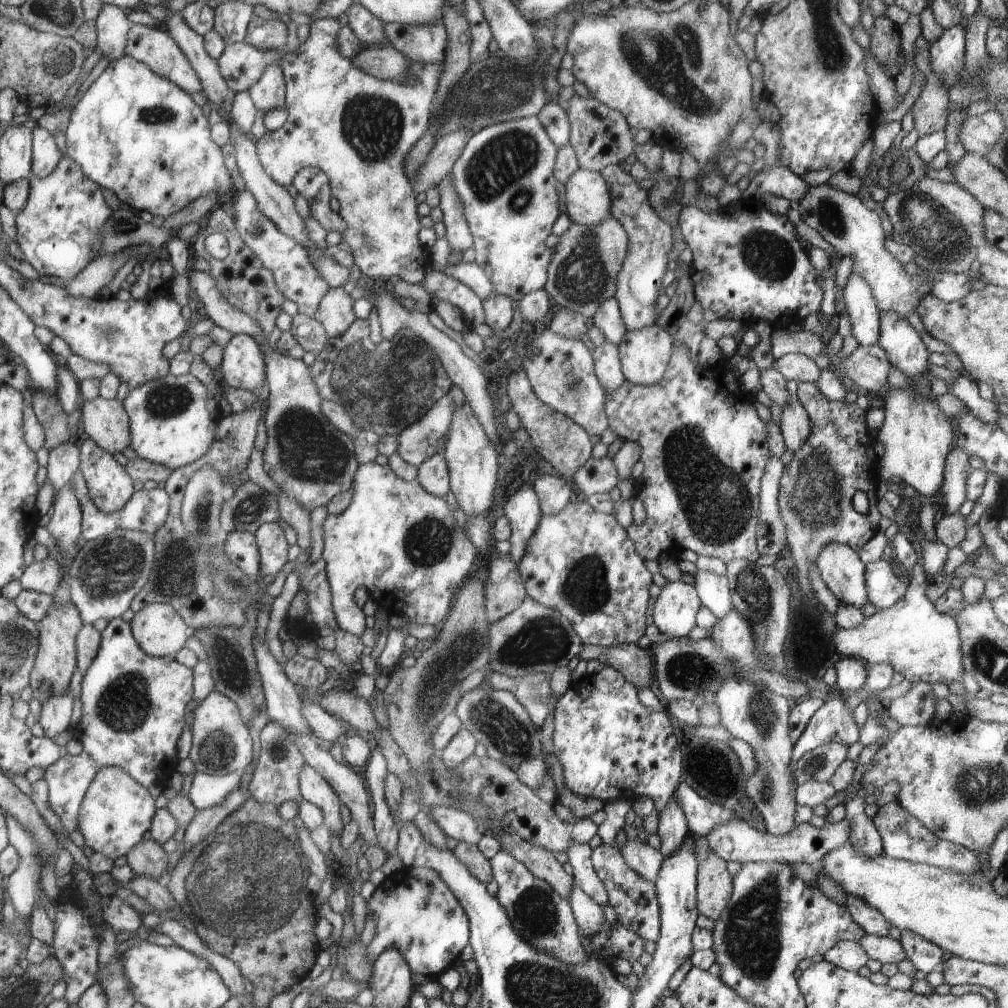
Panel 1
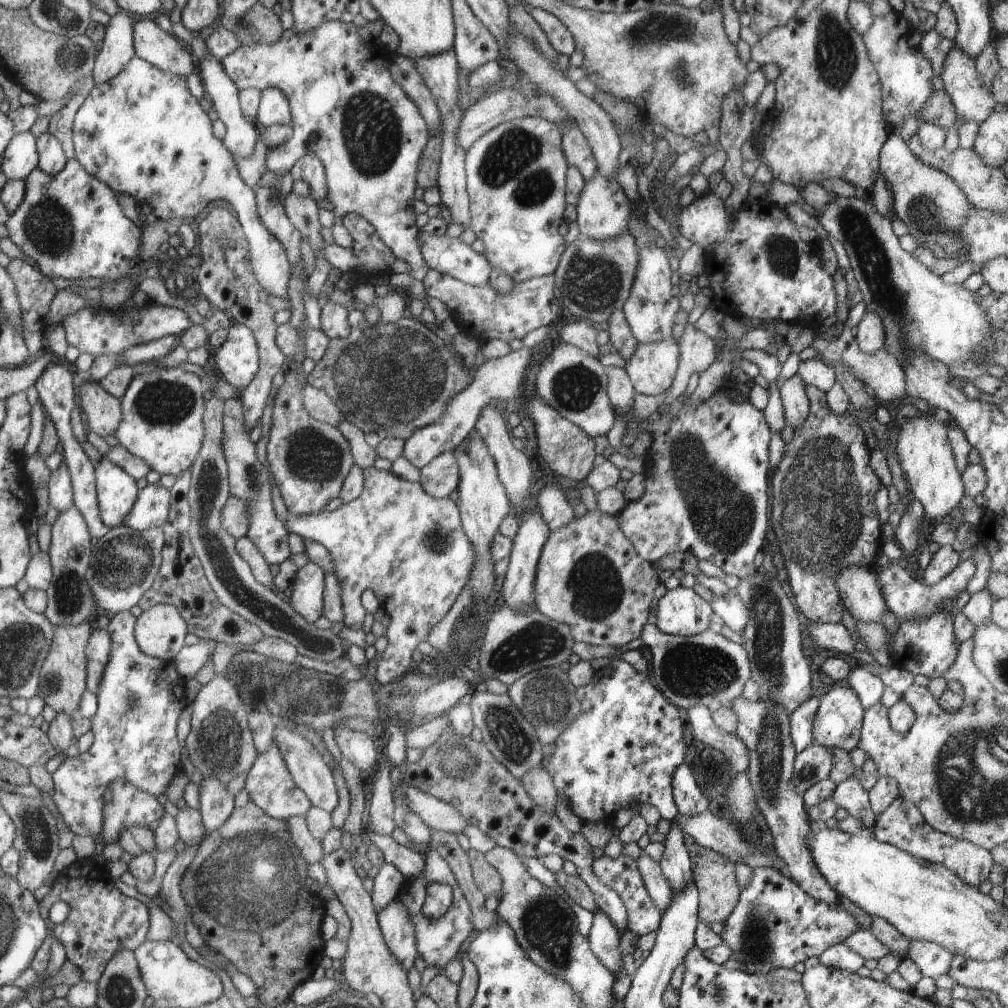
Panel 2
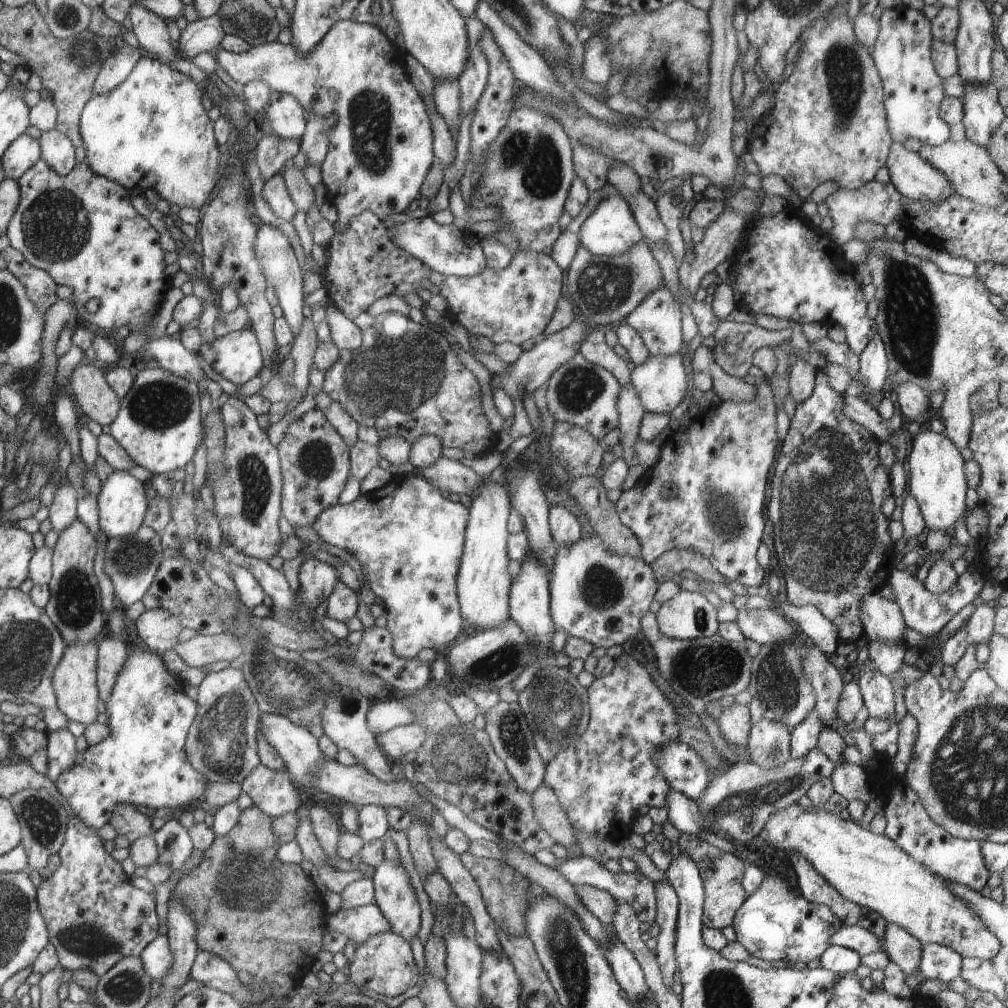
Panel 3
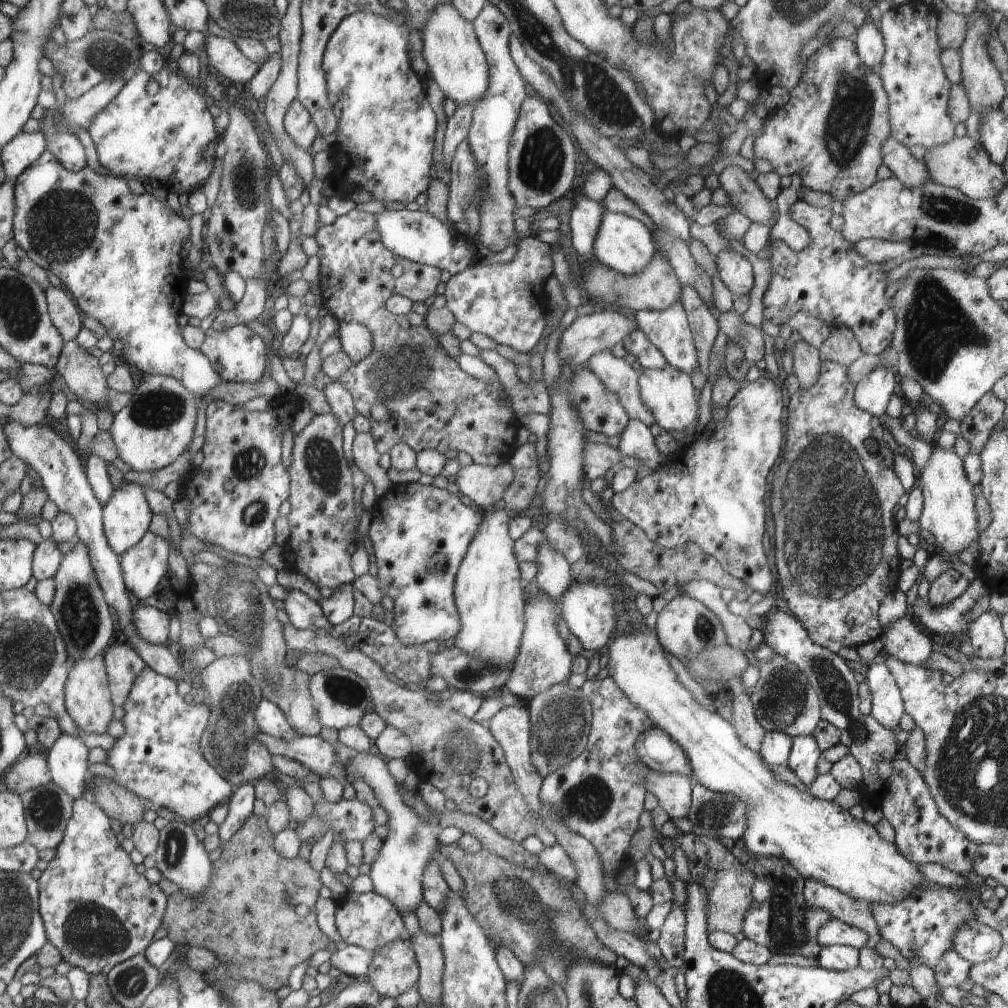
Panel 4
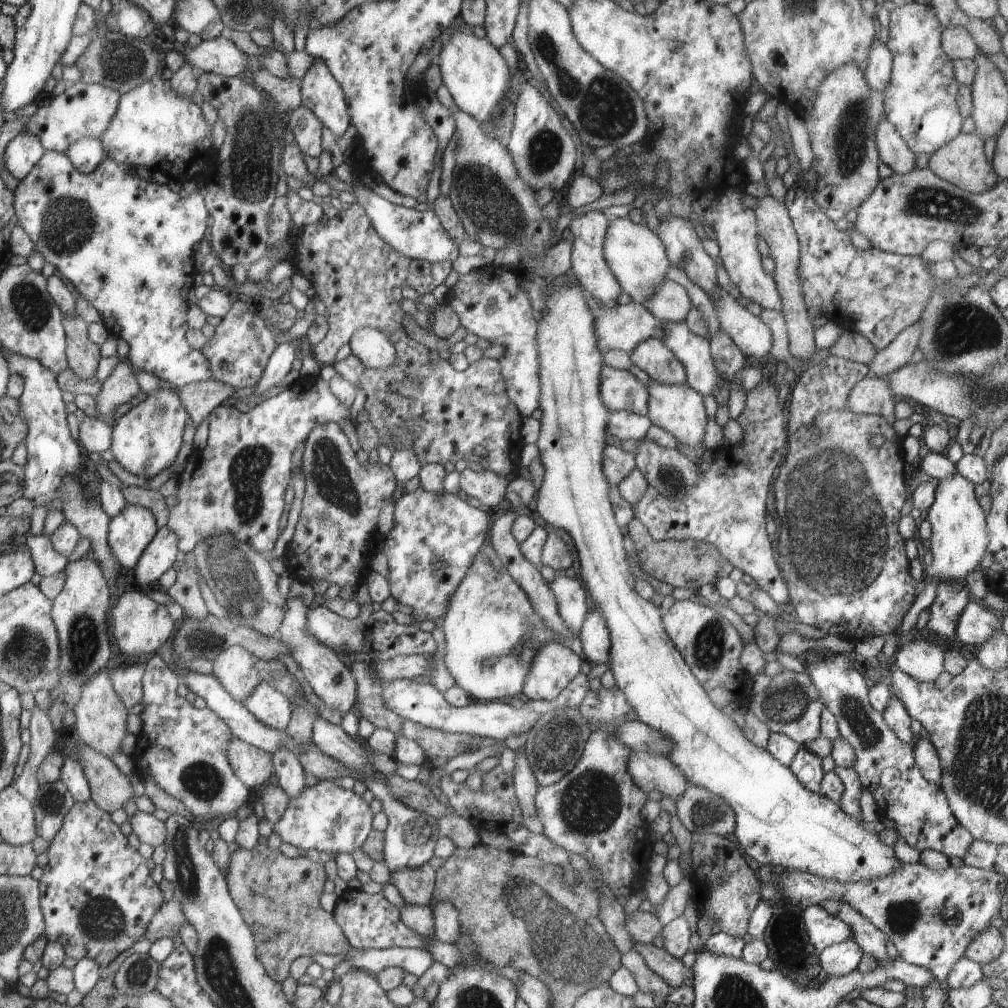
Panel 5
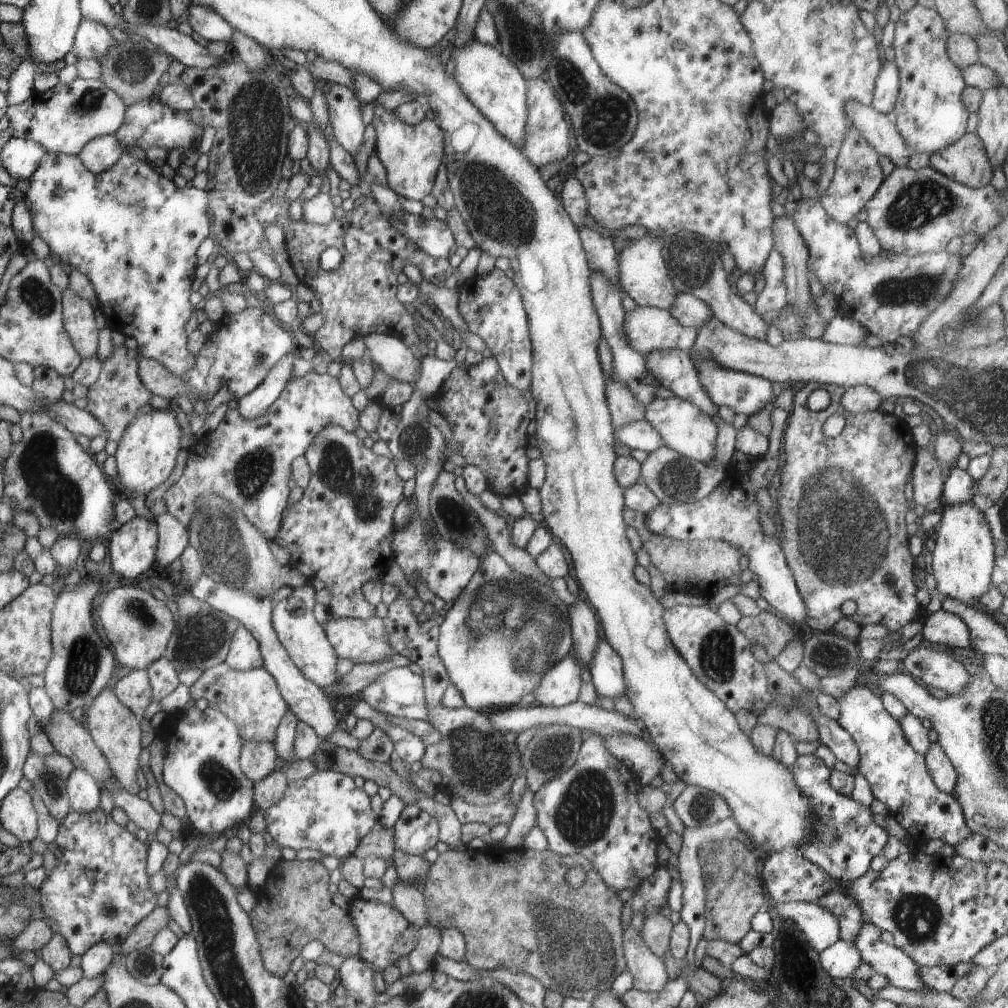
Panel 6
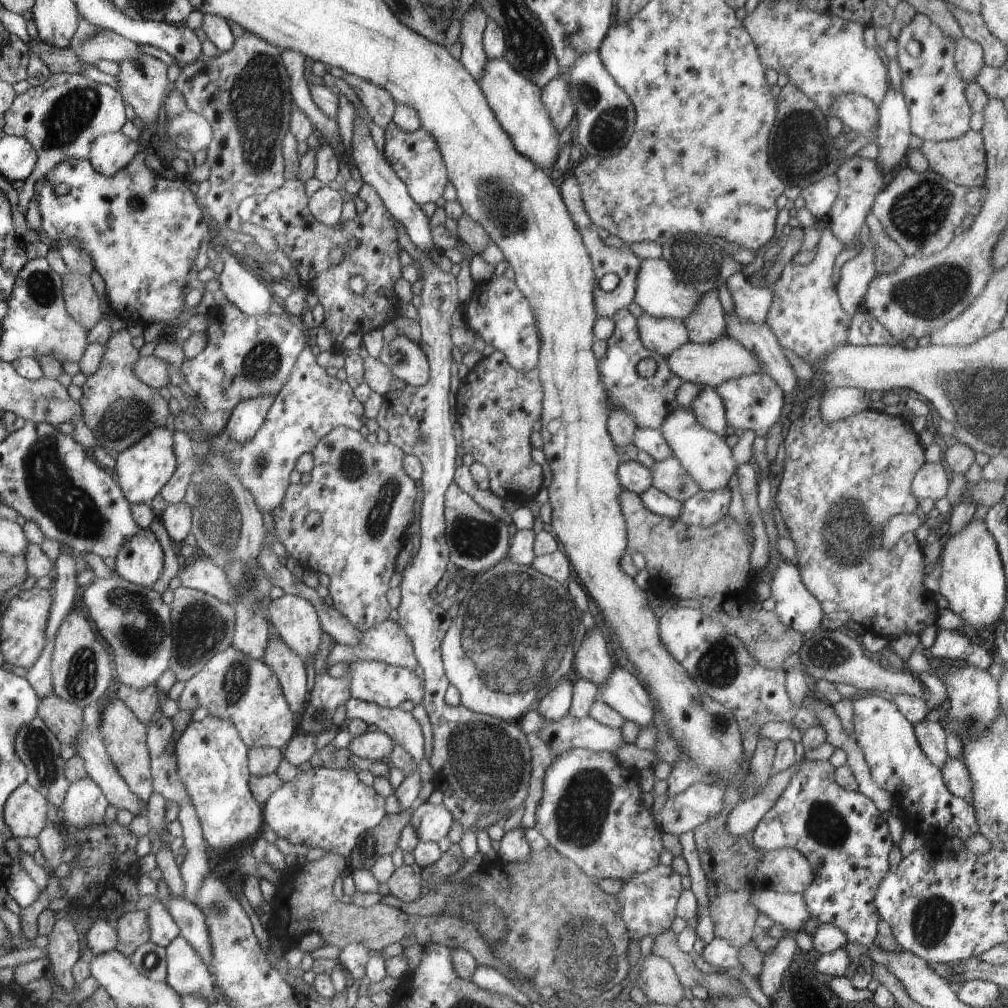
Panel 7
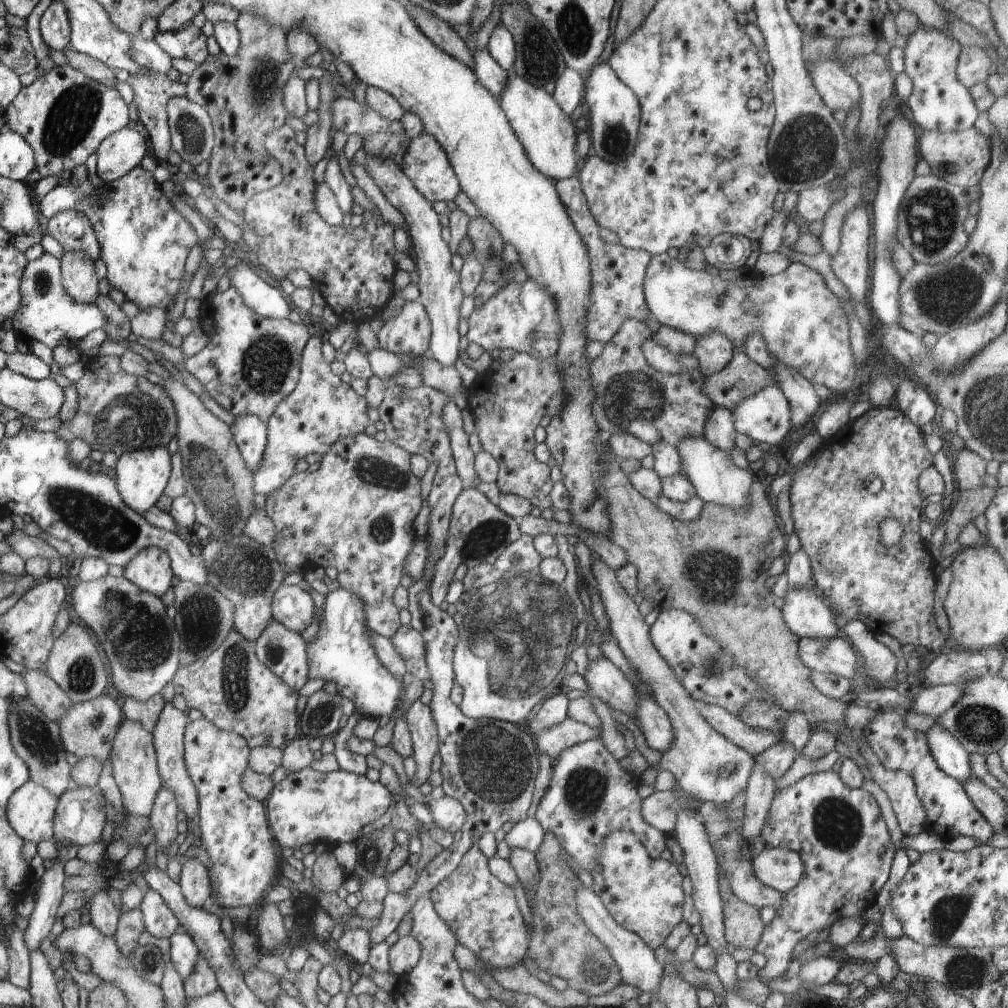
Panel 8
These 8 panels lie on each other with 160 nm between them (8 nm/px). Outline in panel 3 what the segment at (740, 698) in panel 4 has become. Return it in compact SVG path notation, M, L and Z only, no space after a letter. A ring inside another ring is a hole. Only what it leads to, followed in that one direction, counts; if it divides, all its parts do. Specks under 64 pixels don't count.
M734 703L728 706L716 722L729 745L742 746L742 748L748 746L752 722L747 705Z

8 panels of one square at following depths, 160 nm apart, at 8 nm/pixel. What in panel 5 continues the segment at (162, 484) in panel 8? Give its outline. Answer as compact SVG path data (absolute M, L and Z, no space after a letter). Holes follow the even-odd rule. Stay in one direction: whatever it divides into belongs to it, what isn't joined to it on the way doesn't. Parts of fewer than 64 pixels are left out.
M160 388L138 406L125 409L113 428L112 454L128 473L146 480L154 478L176 461L189 415L175 390Z

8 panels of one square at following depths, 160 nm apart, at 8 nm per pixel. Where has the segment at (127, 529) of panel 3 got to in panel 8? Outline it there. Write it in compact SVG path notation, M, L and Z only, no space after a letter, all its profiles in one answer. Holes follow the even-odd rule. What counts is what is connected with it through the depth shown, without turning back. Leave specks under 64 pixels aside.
M160 547L144 549L123 568L123 576L142 590L161 597L170 588L170 582L174 578L168 555Z

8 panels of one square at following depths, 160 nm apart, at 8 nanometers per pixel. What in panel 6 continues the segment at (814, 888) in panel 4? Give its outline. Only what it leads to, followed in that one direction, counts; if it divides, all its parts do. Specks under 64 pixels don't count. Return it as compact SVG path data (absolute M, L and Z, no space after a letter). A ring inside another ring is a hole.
M864 924L853 944L860 952L861 960L869 963L875 974L885 975L889 985L910 992L930 990L920 980L922 966L900 948L884 943L881 940L881 931L874 924Z

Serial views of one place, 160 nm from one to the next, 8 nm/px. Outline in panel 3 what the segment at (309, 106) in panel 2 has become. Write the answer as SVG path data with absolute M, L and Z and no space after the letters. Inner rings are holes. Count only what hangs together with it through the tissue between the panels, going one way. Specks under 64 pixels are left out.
M342 20L336 22L328 32L326 32L326 36L322 38L321 42L318 42L318 46L314 48L310 52L310 54L306 54L306 56L300 56L298 51L292 44L281 44L278 41L262 44L260 46L252 47L248 52L244 53L232 53L228 50L224 50L224 48L218 48L216 54L217 64L220 65L227 73L232 77L234 82L237 82L239 85L244 86L251 81L260 81L266 82L272 91L282 92L290 94L294 96L295 100L298 100L302 106L304 106L304 110L306 113L310 112L310 114L316 114L316 116L320 116L320 118L326 118L326 116L333 116L336 118L336 122L334 124L334 128L332 130L328 130L328 140L330 140L330 148L328 148L328 154L324 162L322 162L322 184L326 187L326 191L330 194L330 200L336 210L338 211L338 220L333 223L334 229L337 232L342 232L342 230L346 230L346 226L348 226L349 219L352 216L358 216L362 212L370 210L370 212L374 212L380 220L386 222L386 218L390 216L390 214L400 214L404 213L410 206L410 204L416 199L416 195L420 193L422 188L422 184L424 182L424 178L426 174L428 174L428 170L432 168L434 162L436 161L434 152L433 152L433 140L434 140L434 130L432 130L430 116L428 116L427 106L425 102L421 98L418 90L412 85L412 82L409 80L408 74L404 69L404 66L398 62L396 64L396 56L394 56L395 49L391 44L392 42L389 40L389 37L384 31L372 24L361 24L358 22L353 22L352 20ZM330 90L334 90L336 92L336 98L332 100L330 98Z

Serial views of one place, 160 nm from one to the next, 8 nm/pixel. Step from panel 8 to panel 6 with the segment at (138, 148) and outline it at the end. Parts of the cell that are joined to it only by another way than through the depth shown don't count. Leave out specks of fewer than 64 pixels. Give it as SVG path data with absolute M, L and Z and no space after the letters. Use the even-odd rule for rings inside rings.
M107 135L90 140L78 157L93 174L99 174L112 168L125 152L116 136Z

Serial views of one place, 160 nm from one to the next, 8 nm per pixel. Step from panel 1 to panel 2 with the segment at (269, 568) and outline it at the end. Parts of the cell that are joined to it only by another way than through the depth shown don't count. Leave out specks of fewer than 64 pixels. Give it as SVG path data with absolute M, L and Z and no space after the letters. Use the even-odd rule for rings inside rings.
M236 397L225 401L223 408L223 429L225 432L223 451L227 462L229 493L232 497L244 499L249 504L249 529L246 537L252 539L252 542L258 547L258 550L262 553L266 562L276 570L284 560L290 558L291 553L288 546L289 532L287 531L285 524L280 521L280 518L274 511L274 506L272 505L272 484L270 484L270 478L268 478L266 470L262 467L256 457L256 444L253 444L249 439L250 431L245 427L244 406L240 398Z

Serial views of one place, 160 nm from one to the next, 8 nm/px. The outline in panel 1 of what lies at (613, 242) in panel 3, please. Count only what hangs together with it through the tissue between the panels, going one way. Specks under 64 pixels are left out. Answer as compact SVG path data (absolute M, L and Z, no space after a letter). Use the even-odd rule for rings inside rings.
M579 168L565 182L565 192L566 212L572 223L590 227L610 217L609 186L599 172Z

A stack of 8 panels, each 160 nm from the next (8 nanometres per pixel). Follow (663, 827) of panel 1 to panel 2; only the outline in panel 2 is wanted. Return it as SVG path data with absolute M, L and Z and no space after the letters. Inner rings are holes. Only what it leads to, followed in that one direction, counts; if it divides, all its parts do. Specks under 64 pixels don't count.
M674 822L665 836L664 852L659 860L662 872L674 891L693 883L692 861L684 842L685 832Z

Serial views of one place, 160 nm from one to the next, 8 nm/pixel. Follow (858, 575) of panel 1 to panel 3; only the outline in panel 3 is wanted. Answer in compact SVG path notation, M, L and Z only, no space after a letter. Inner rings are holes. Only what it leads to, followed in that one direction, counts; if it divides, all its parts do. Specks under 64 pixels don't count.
M879 592L868 594L860 606L860 622L864 626L869 642L892 642L896 646L905 645L906 622L900 606Z

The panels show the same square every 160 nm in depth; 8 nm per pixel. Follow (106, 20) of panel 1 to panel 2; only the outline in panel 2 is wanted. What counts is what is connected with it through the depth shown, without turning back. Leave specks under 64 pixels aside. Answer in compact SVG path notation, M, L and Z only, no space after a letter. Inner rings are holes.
M120 11L110 17L100 53L96 55L93 68L95 84L112 80L136 56L133 24L135 17Z

